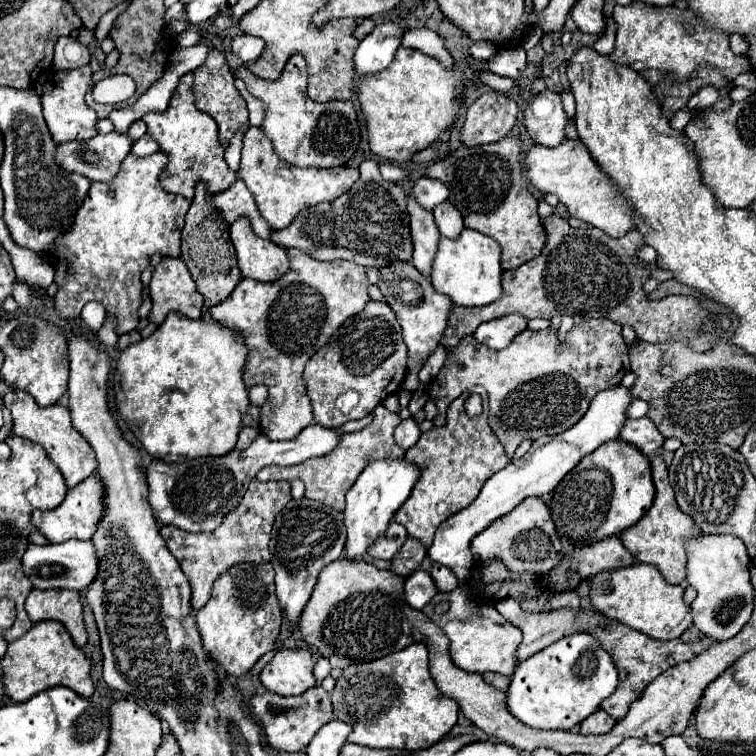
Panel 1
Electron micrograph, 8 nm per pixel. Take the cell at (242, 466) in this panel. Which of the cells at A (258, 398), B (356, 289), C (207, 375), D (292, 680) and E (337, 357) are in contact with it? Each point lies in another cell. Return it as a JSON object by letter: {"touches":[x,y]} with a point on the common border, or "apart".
{"A":"apart","B":{"touches":[287,439]},"C":{"touches":[194,458]},"D":"apart","E":{"touches":[324,427]}}

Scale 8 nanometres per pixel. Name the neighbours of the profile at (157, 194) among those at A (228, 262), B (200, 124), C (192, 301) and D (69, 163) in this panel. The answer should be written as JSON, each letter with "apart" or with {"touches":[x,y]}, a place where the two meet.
{"A":{"touches":[182,228]},"B":{"touches":[161,175]},"C":{"touches":[171,255]},"D":{"touches":[117,173]}}

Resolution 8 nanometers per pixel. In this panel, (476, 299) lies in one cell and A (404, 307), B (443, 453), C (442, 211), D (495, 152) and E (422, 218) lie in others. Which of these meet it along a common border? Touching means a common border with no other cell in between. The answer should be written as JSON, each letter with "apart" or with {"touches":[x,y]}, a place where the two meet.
{"A":{"touches":[440,292]},"B":"apart","C":{"touches":[453,239]},"D":{"touches":[494,239]},"E":{"touches":[434,258]}}

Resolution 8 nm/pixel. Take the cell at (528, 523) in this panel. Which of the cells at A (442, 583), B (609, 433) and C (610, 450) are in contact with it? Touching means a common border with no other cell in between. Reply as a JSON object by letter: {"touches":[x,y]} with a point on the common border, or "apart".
{"A":"apart","B":{"touches":[496,519]},"C":{"touches":[553,521]}}

